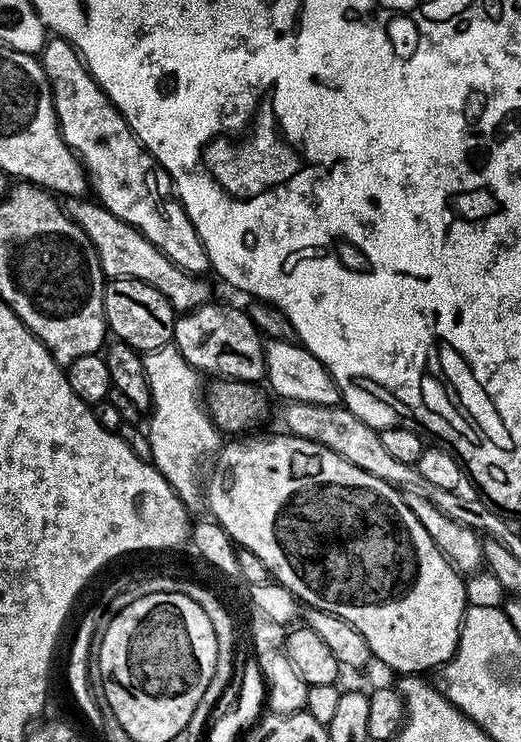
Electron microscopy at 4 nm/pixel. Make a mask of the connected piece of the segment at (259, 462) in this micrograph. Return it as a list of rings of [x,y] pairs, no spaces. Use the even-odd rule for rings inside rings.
[[[256,435],[251,438],[236,438],[233,439],[236,440],[233,444],[225,443],[215,453],[216,465],[213,466],[212,473],[209,476],[207,473],[206,476],[206,508],[208,504],[209,510],[212,511],[211,519],[220,524],[229,539],[241,549],[250,554],[258,554],[258,558],[262,558],[262,566],[266,566],[269,577],[273,581],[277,580],[276,584],[279,587],[288,589],[301,605],[329,612],[354,626],[354,630],[362,634],[369,653],[373,657],[377,656],[386,667],[393,668],[394,671],[400,672],[399,674],[424,674],[427,673],[427,668],[436,670],[447,664],[459,644],[466,609],[465,581],[461,573],[457,572],[452,563],[441,554],[438,546],[434,546],[430,534],[426,534],[426,526],[422,526],[422,522],[414,518],[407,499],[393,485],[382,478],[374,478],[374,474],[354,466],[354,462],[346,462],[346,458],[342,458],[334,450],[318,446],[318,442],[310,442],[306,438],[279,435],[272,436],[269,440]]]

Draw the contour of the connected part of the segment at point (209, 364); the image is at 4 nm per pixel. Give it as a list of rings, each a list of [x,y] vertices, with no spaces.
[[[209,302],[193,312],[177,315],[172,343],[188,365],[205,377],[241,380],[247,384],[263,381],[265,341],[261,329],[256,329],[255,322],[242,309],[216,303]]]

